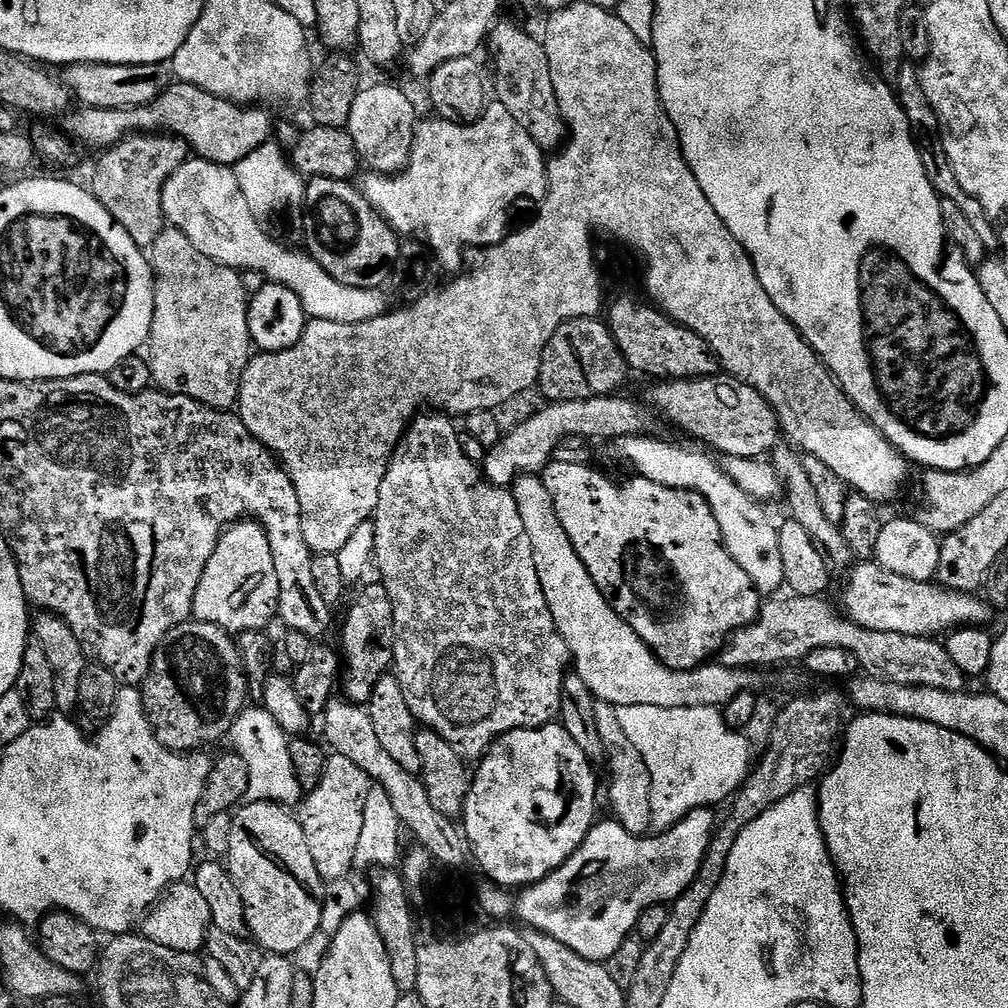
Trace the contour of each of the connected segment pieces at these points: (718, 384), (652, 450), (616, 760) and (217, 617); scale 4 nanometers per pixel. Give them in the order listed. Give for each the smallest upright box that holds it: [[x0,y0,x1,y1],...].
[[652,378,782,460],[615,435,785,597],[594,700,654,837],[191,523,281,634]]

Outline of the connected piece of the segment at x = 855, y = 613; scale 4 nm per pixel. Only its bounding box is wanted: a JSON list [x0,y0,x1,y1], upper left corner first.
[842,563,988,638]

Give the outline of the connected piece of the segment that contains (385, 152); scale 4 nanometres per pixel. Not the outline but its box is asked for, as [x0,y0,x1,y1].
[347,86,418,176]

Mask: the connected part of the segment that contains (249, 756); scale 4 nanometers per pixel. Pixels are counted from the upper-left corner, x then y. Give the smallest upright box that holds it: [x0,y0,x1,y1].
[230,706,302,806]

